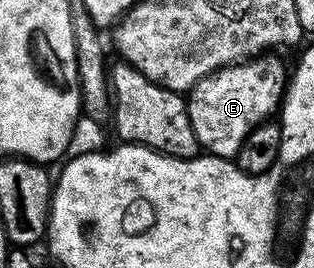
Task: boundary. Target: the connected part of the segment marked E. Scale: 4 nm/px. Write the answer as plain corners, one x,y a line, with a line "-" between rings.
264,54
231,64
201,78
201,82
186,93
189,122
204,153
233,158
241,150
241,142
245,142
247,135
280,111
287,90
289,68
275,56
278,55

